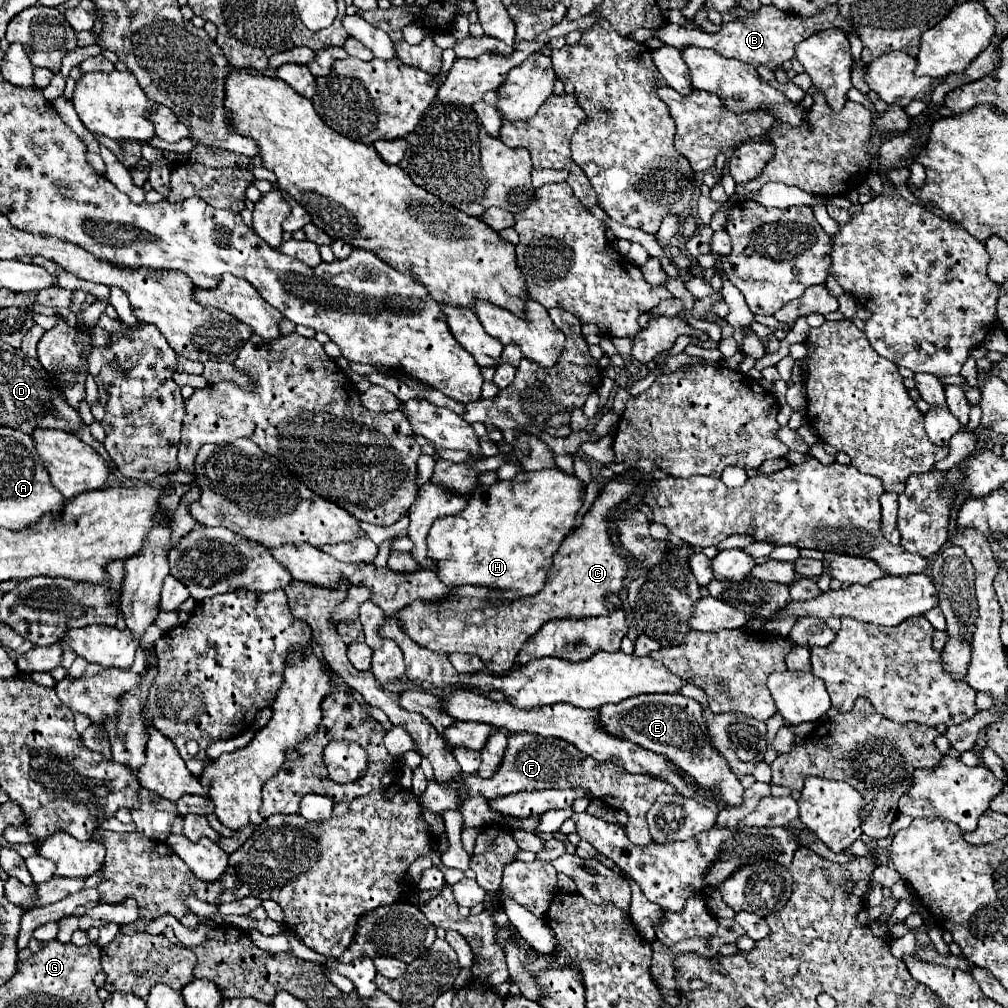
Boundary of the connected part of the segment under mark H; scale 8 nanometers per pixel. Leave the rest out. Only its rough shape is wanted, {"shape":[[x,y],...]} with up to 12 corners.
{"shape":[[522,471],[434,521],[442,583],[514,603],[582,507],[582,481]]}

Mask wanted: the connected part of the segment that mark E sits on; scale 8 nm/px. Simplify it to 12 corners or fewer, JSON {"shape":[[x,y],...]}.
{"shape":[[638,695],[598,709],[612,737],[666,755],[724,805],[744,787],[698,701]]}

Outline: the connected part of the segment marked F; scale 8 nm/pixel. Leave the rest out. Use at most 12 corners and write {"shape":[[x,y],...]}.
{"shape":[[510,733],[490,779],[470,797],[586,789],[628,813],[626,835],[650,845],[650,805],[666,781],[606,767],[574,745]]}

